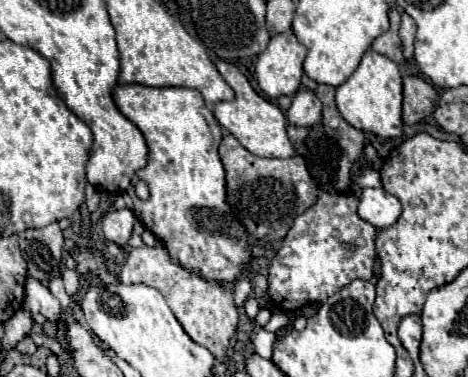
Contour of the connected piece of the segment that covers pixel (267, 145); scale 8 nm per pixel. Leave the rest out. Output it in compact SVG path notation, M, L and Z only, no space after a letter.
M216 60L216 68L222 74L222 78L234 88L236 92L236 100L232 102L220 102L214 106L214 116L220 122L220 126L224 126L248 152L262 156L262 158L290 158L296 154L288 134L286 134L286 116L282 114L282 110L262 98L248 82L248 78L230 62L226 60Z

